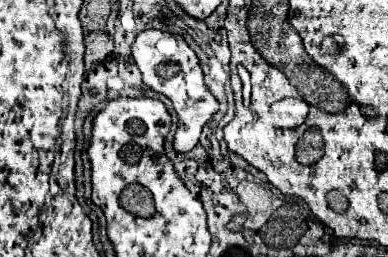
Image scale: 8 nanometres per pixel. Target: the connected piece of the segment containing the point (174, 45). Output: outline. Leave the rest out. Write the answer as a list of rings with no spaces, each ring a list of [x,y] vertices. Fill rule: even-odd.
[[[143,30],[137,34],[133,46],[131,46],[133,60],[137,68],[141,70],[143,84],[159,94],[165,94],[179,116],[179,126],[175,132],[173,148],[177,152],[189,152],[197,146],[203,126],[213,118],[213,114],[219,110],[219,102],[215,96],[207,90],[203,84],[203,72],[197,60],[197,54],[187,46],[183,36],[169,34],[163,30]]]

